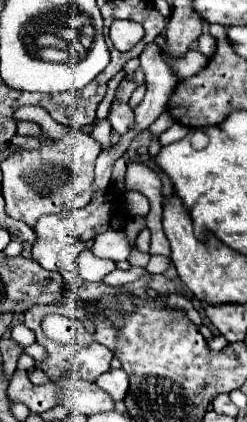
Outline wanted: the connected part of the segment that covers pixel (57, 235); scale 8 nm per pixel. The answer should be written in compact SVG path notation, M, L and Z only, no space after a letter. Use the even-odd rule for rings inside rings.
M108 187L106 191L98 193L92 203L88 203L84 209L74 209L66 213L56 215L44 215L38 219L34 231L36 231L36 243L32 245L32 259L40 263L48 271L58 271L58 253L62 247L72 245L76 241L86 241L98 235L106 229L124 229L126 225L126 211L124 211L124 197L116 189Z

